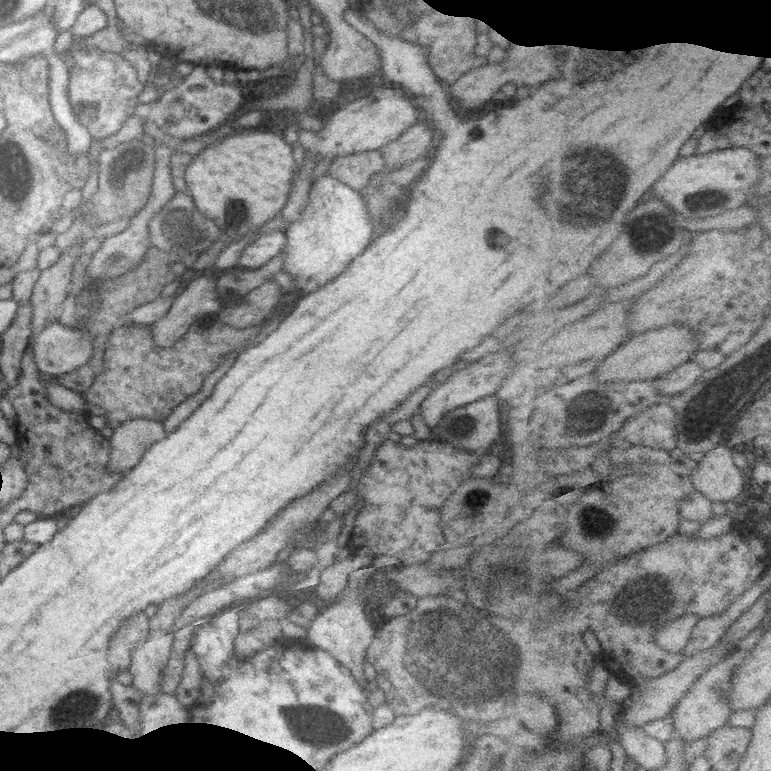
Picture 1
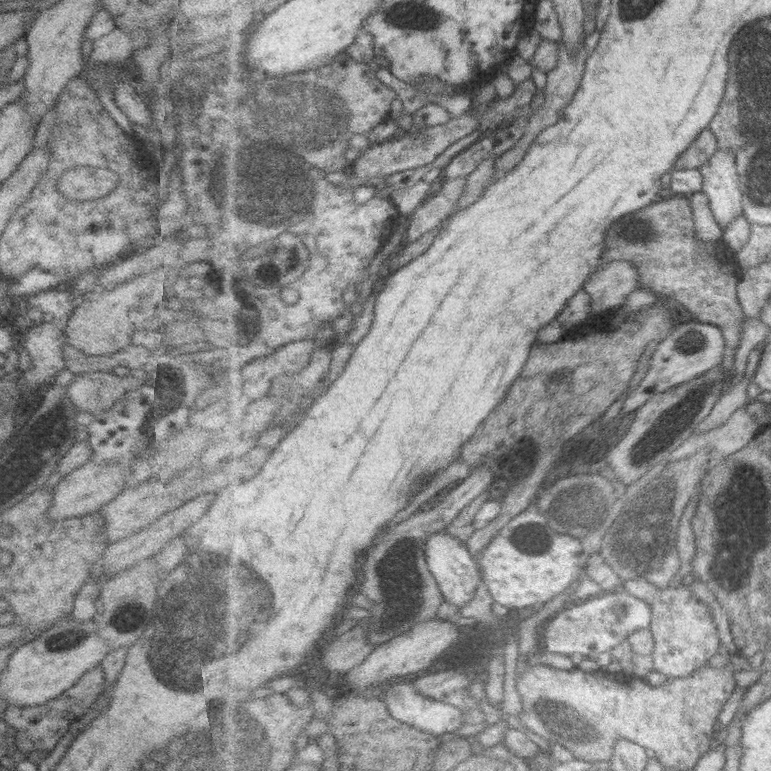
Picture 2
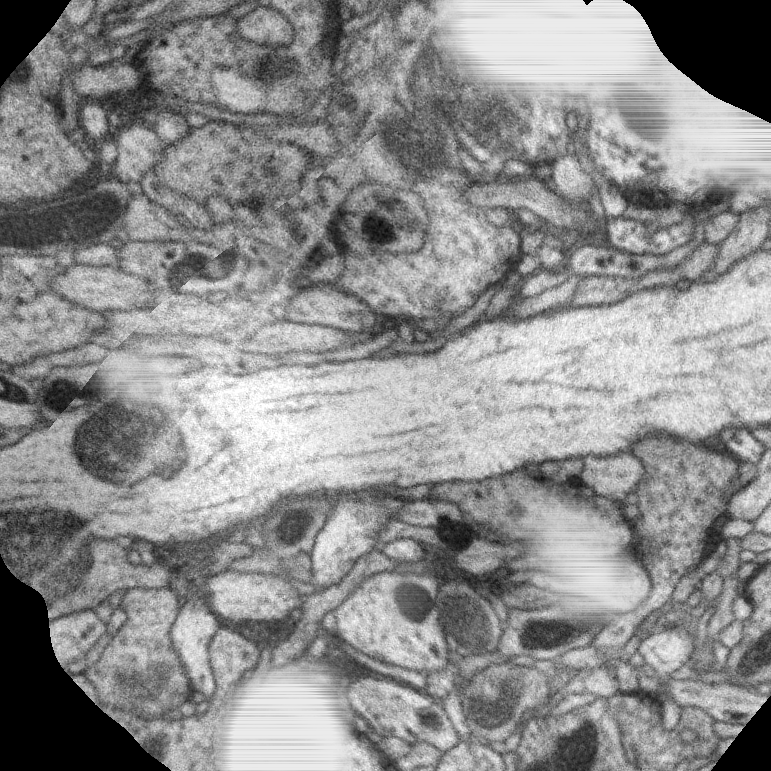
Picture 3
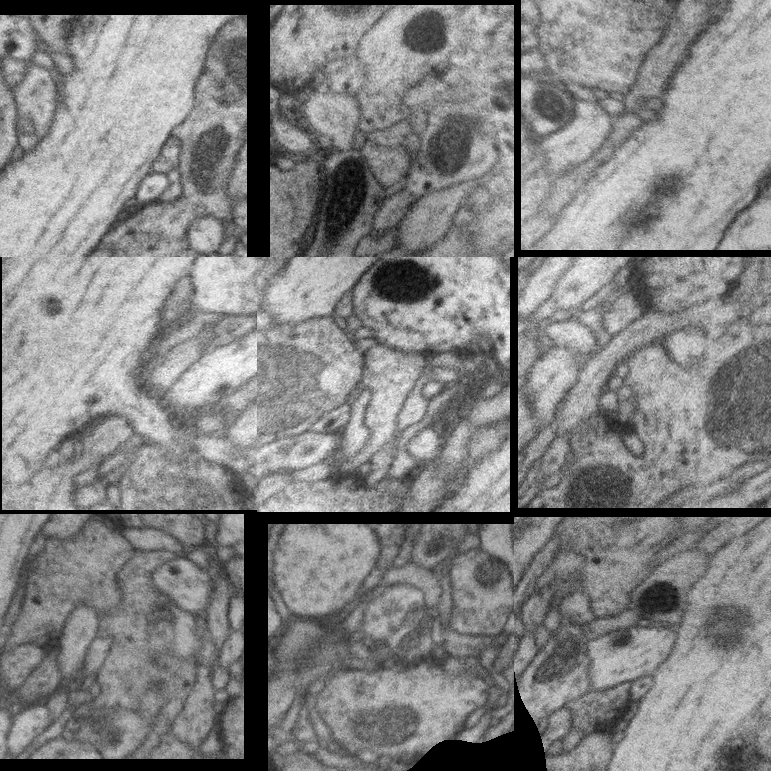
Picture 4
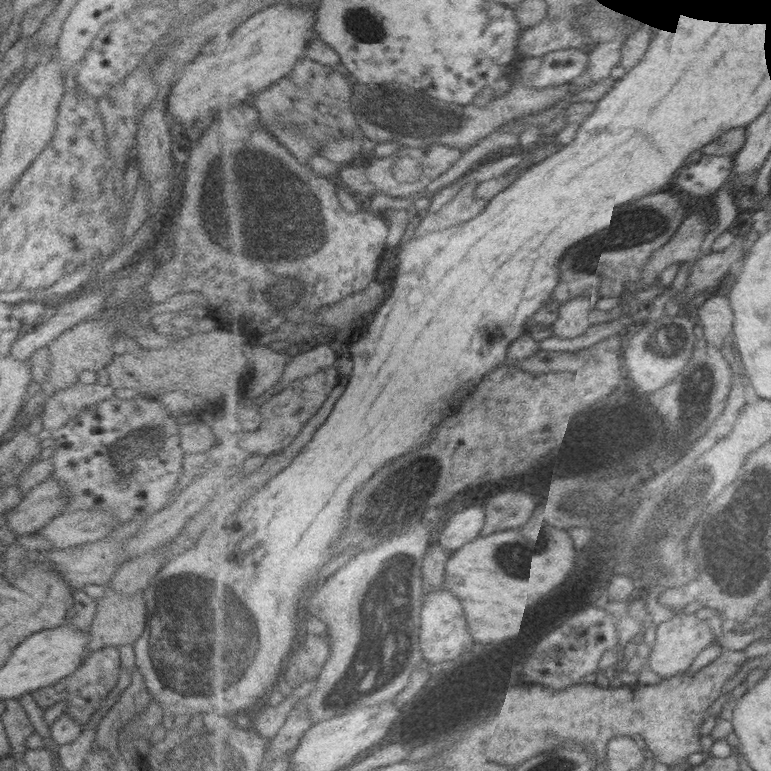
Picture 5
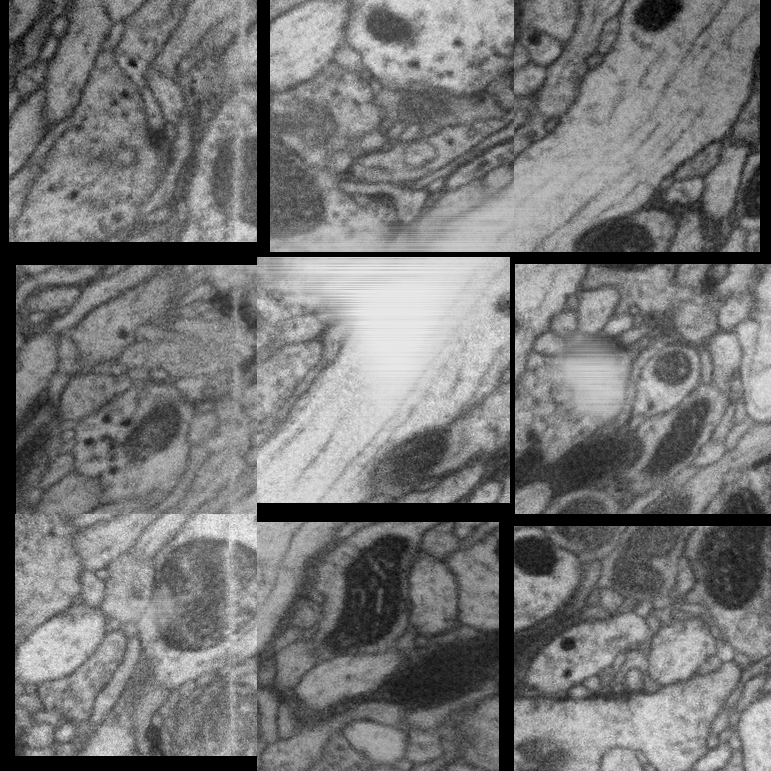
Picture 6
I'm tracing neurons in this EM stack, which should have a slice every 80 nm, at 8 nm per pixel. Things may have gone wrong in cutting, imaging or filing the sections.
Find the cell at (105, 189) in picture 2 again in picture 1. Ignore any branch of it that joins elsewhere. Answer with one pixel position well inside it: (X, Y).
(672, 637)

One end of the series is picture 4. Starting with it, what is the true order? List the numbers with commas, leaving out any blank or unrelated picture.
4, 1, 3, 2, 6, 5

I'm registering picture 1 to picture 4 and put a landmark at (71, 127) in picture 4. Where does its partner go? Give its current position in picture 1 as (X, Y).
(90, 614)

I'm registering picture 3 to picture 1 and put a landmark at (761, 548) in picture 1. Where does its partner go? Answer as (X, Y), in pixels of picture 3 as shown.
(137, 64)

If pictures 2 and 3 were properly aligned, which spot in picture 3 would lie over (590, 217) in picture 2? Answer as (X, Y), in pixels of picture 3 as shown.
(639, 399)

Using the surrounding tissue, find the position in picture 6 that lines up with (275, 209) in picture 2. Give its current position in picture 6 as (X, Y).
(279, 217)

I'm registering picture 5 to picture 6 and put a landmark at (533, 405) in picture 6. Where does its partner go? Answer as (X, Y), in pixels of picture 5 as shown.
(512, 413)

